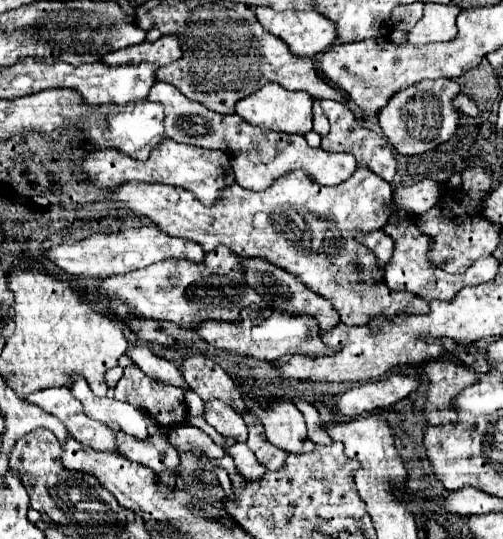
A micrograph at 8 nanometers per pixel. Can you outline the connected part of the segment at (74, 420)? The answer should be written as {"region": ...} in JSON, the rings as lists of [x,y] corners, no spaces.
{"region":[[[48,388],[40,390],[28,396],[28,402],[40,406],[44,412],[60,418],[64,426],[68,428],[70,436],[78,440],[84,446],[90,446],[94,450],[102,452],[114,452],[120,454],[116,432],[110,430],[106,424],[92,420],[84,414],[82,404],[72,396],[66,388]]]}

